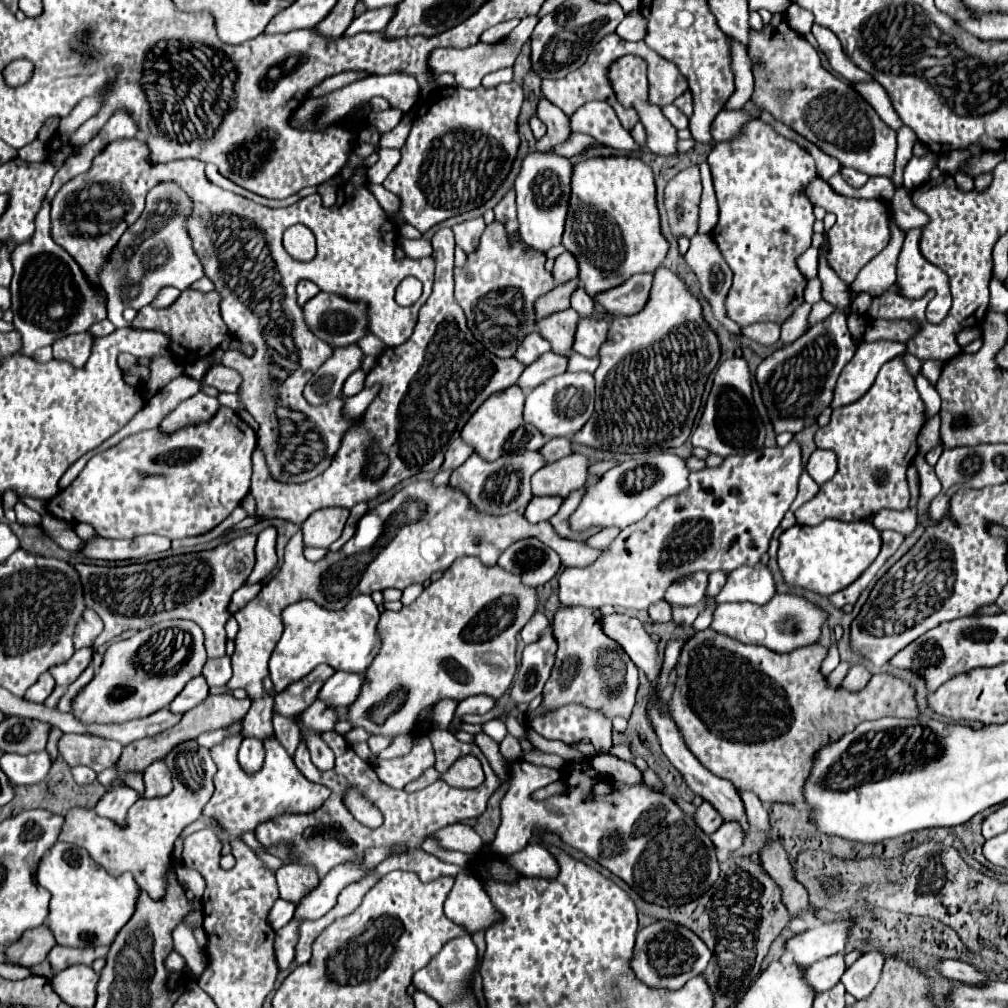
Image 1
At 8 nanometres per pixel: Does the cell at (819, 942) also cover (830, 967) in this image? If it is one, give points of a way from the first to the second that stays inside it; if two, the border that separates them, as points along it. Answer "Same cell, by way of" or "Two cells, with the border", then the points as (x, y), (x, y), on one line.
Two cells, with the border (803, 969), (807, 969), (809, 966), (815, 964), (815, 962), (819, 962), (819, 960), (824, 960), (825, 958), (830, 958), (836, 955), (844, 955)

